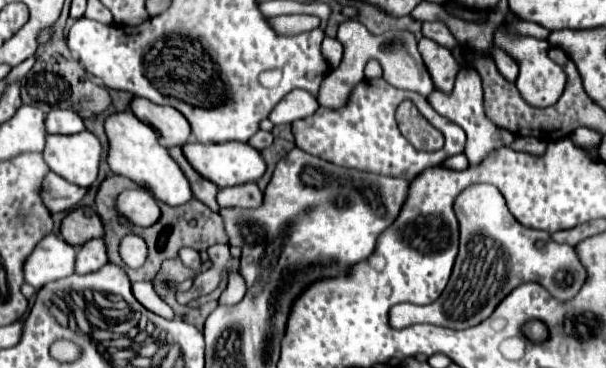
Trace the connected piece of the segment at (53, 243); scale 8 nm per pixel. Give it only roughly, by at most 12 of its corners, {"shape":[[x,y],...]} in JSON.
{"shape":[[56,234],[24,262],[24,280],[44,284],[72,276],[76,248]]}

